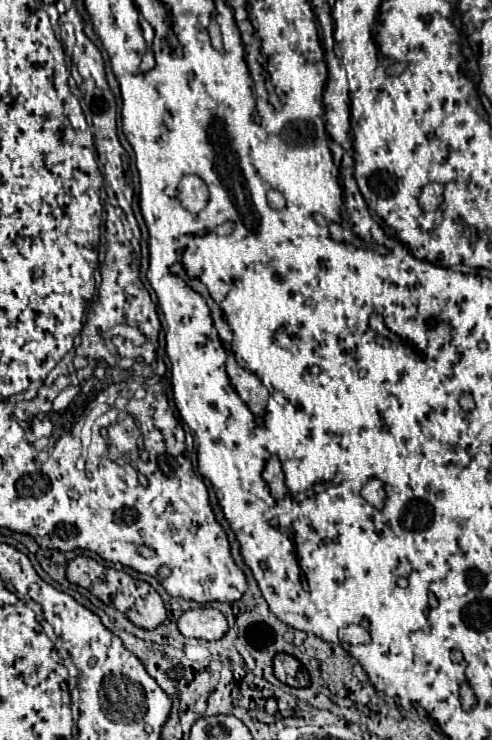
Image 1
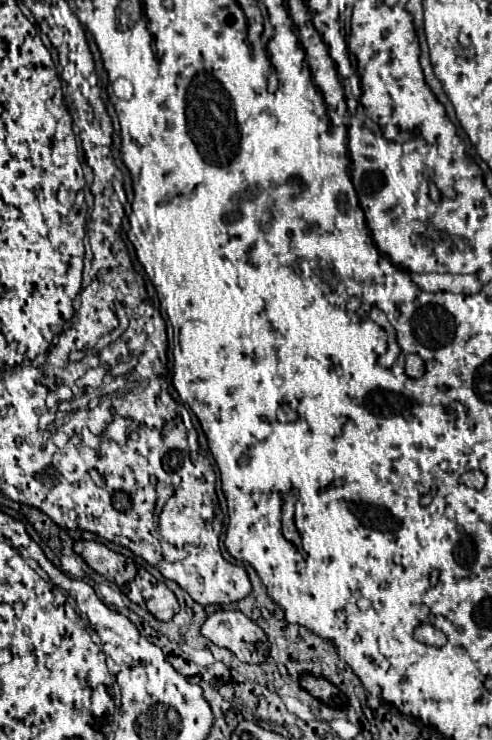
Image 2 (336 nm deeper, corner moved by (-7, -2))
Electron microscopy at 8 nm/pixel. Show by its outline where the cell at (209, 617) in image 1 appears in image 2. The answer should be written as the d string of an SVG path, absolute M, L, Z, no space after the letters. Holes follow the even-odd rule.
M215 611L207 617L201 633L215 645L227 647L245 663L263 663L269 645L263 629L241 611Z

